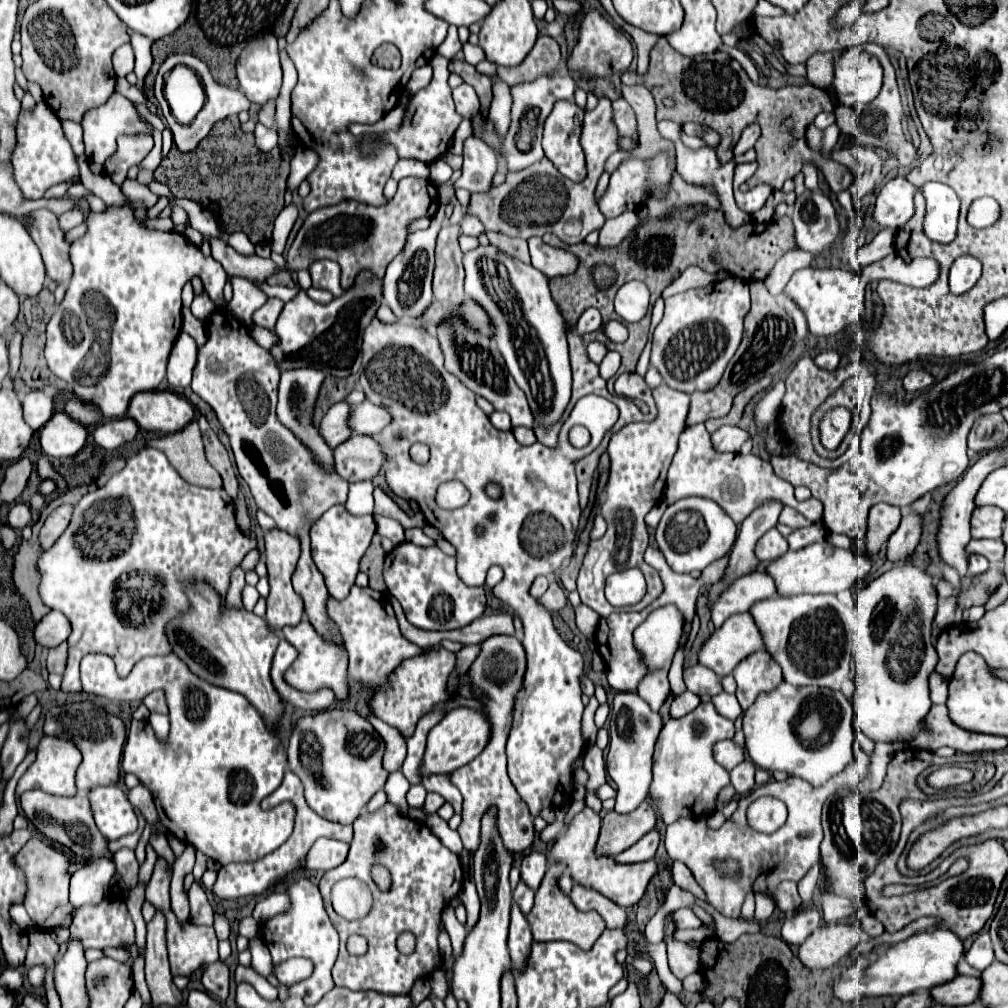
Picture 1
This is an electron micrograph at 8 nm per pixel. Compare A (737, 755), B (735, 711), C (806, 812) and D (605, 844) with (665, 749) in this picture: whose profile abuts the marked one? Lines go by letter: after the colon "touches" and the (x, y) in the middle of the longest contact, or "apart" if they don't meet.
A: touches (714, 756)
B: touches (720, 713)
C: touches (687, 816)
D: touches (655, 807)

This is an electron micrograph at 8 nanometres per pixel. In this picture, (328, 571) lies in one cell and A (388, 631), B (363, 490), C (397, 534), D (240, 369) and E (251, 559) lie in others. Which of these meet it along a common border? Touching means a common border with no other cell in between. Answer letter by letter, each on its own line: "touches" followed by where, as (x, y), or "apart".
A: touches (344, 596)
B: touches (355, 515)
C: touches (374, 523)
D: touches (310, 548)
E: apart

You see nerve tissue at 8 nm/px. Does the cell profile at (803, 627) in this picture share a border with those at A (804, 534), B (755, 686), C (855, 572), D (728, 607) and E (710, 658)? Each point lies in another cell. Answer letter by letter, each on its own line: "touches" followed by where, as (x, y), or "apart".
A: apart
B: touches (776, 663)
C: touches (805, 593)
D: touches (762, 599)
E: touches (758, 629)

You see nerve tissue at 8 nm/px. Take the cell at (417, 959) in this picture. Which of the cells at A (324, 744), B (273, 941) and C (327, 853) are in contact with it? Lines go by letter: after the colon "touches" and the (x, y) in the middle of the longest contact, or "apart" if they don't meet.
A: touches (357, 817)
B: touches (334, 929)
C: touches (341, 863)

